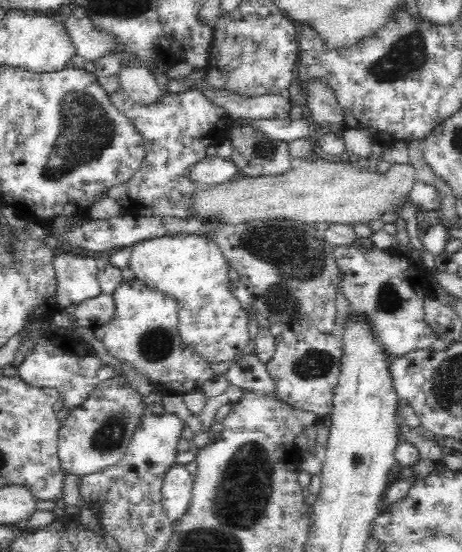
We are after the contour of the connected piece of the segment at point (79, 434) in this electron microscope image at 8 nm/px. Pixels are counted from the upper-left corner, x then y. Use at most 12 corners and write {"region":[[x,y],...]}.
{"region":[[122,375],[100,383],[58,433],[64,474],[121,461],[144,399]]}

